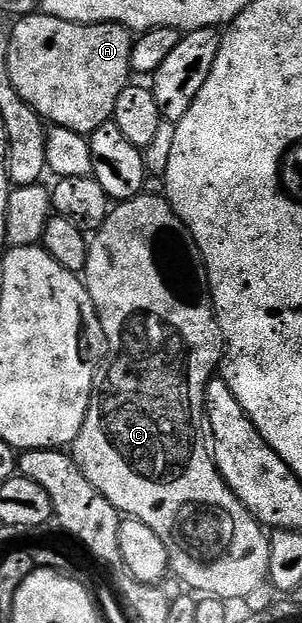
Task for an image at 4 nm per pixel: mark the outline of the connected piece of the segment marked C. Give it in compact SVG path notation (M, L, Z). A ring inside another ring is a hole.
M141 193L133 199L117 202L109 210L106 221L100 230L91 236L88 244L88 256L82 272L84 287L90 293L90 301L94 301L94 309L102 321L102 329L106 333L109 344L114 348L116 367L120 371L103 372L97 382L92 396L92 404L86 413L86 421L78 433L78 437L70 444L70 454L76 460L78 469L98 489L100 496L111 505L121 516L138 521L146 521L162 542L166 544L166 553L170 553L171 574L177 575L193 592L201 591L201 596L232 601L232 599L247 600L254 589L265 586L270 565L269 536L260 522L244 508L242 501L226 485L222 473L216 468L216 460L212 458L209 440L206 438L206 408L204 405L204 389L217 374L224 358L224 334L216 320L216 310L212 308L212 291L208 288L208 274L202 253L194 241L194 237L186 229L186 225L174 213L168 200L158 196Z

